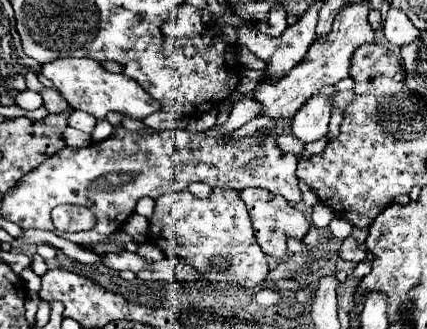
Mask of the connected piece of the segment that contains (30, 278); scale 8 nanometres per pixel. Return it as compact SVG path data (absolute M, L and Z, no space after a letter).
M30 266L26 267L20 278L24 281L25 287L29 291L38 292L41 289L41 278L37 276L31 269Z

